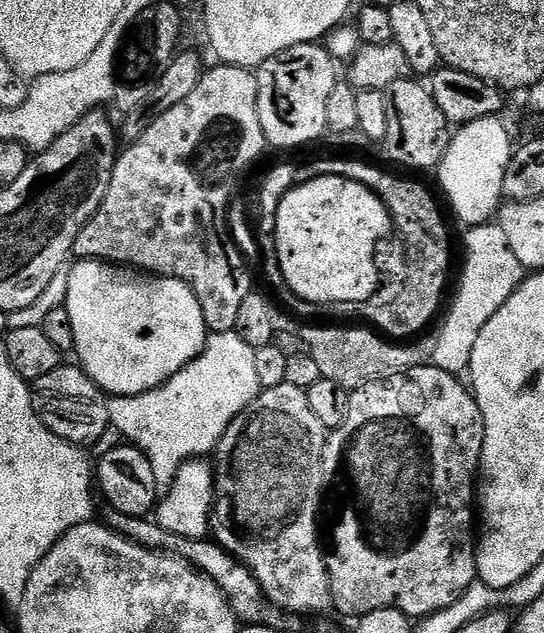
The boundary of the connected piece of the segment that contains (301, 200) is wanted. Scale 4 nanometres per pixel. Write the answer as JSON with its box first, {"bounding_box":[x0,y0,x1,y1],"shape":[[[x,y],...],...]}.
{"bounding_box":[273,174,394,307],"shape":[[[329,174],[302,182],[294,185],[283,196],[273,232],[279,268],[287,284],[303,301],[316,302],[325,307],[348,302],[364,304],[379,290],[377,262],[373,257],[377,254],[377,245],[388,236],[389,229],[394,229],[392,215],[375,191],[355,180]]]}

